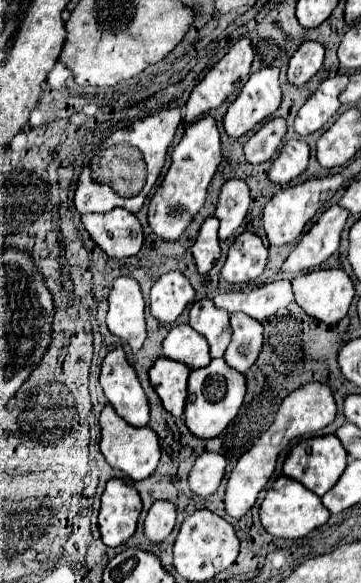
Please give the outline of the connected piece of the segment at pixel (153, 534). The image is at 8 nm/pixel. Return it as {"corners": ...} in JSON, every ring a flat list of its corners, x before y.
{"corners":[[155,501,145,517,145,537,151,543,161,543,175,527,175,505,169,501]]}

